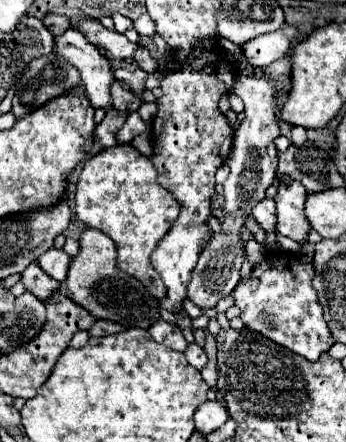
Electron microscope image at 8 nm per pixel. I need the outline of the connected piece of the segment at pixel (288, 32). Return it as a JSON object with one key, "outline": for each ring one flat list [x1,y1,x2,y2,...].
{"outline":[[282,25,274,33,264,33,244,45,244,55,252,67,268,67,270,63,288,55,292,47,292,39,296,37,298,27]]}

